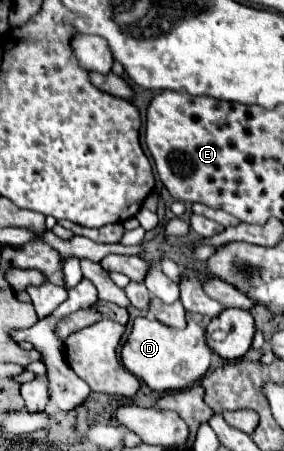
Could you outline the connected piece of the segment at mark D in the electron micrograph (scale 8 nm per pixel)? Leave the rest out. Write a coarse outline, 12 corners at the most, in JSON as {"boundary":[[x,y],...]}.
{"boundary":[[188,314],[174,330],[136,318],[122,364],[154,392],[190,388],[212,360]]}

